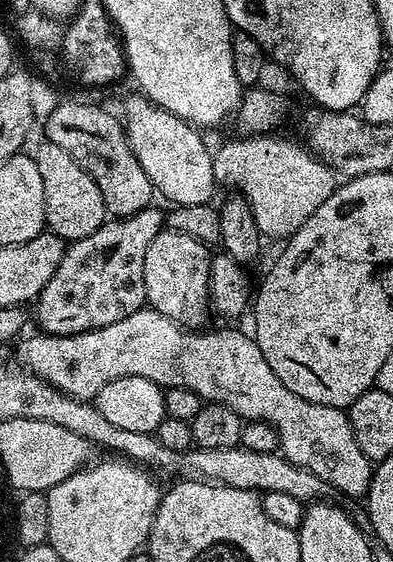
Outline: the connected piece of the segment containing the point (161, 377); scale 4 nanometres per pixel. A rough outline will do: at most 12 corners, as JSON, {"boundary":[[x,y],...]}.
{"boundary":[[143,308],[17,343],[79,400],[144,376],[270,423],[283,457],[361,499],[349,413],[293,394],[238,330]]}

